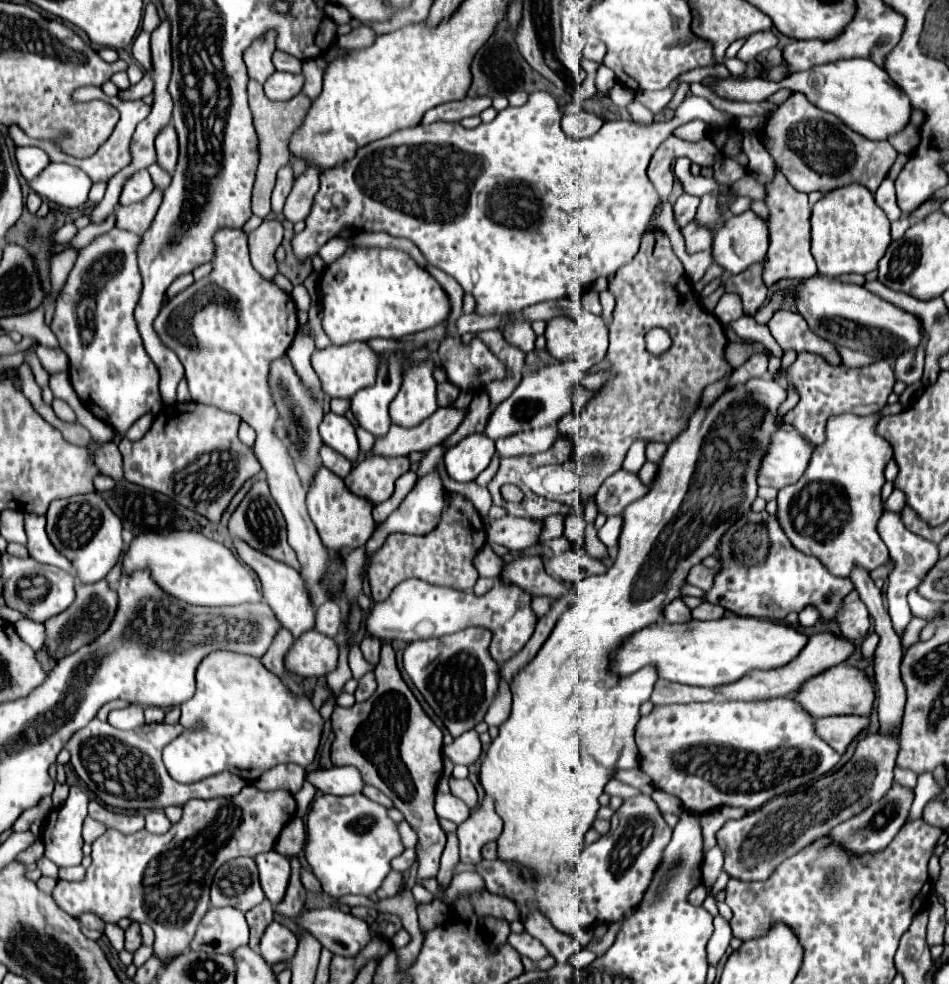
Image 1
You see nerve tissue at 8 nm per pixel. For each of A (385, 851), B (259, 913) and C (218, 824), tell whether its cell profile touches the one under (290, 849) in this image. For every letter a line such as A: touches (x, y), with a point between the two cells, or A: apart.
A: touches (306, 834)
B: apart
C: touches (281, 830)

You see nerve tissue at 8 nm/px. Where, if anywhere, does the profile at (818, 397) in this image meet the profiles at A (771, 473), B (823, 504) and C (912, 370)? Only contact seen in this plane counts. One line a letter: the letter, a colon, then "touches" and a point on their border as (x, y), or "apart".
A: touches (804, 436)
B: touches (840, 415)
C: touches (894, 370)

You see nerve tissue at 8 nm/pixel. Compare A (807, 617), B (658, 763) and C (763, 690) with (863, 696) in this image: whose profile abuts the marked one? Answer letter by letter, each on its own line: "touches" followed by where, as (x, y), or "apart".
A: apart
B: touches (804, 708)
C: touches (821, 674)

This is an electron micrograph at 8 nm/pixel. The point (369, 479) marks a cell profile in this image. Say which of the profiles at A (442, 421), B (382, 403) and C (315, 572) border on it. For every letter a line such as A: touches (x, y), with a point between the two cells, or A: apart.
A: touches (387, 457)
B: apart
C: apart

